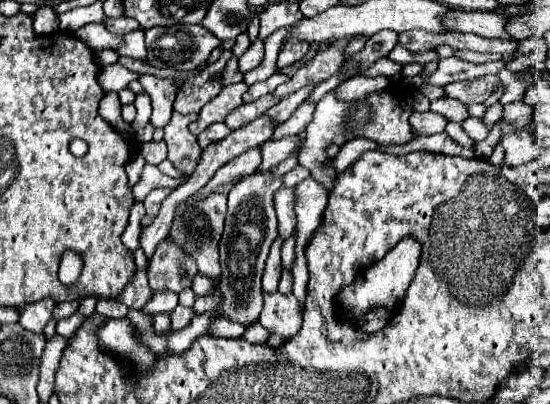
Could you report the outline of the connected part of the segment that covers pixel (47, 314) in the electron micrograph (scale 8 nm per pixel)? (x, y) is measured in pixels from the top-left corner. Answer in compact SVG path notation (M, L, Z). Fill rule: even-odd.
M42 298L38 302L32 302L30 306L22 306L18 308L18 314L20 314L20 326L26 328L26 330L32 330L32 332L38 332L42 334L46 322L52 318L52 308L54 308L54 300L52 298Z

